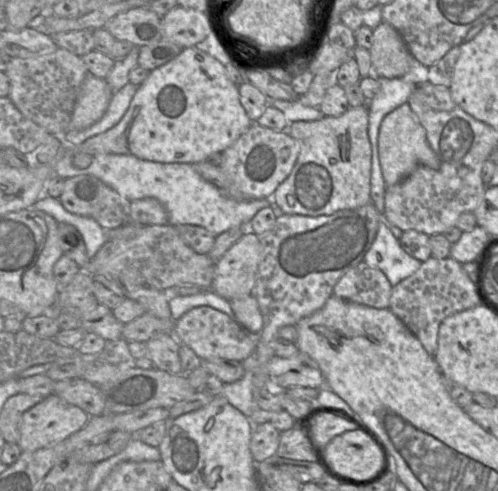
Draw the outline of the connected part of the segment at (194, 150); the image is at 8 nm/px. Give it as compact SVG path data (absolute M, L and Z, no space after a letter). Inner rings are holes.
M185 47L181 53L174 59L161 65L149 72L148 77L137 86L136 93L130 103L128 110L126 111L120 122L108 131L93 136L86 140L84 143L71 147L73 150L73 158L77 153L88 153L92 155L99 154L123 154L134 155L139 159L160 162L160 163L199 163L204 162L208 157L214 153L222 153L228 147L233 145L241 135L245 134L253 124L253 121L248 117L244 107L240 101L239 88L235 85L227 76L225 66L210 54L193 47Z

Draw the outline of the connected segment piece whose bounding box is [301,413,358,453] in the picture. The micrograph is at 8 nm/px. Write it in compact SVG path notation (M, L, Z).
M315 413L301 426L310 437L314 452L323 449L334 437L358 430L356 424L329 413Z

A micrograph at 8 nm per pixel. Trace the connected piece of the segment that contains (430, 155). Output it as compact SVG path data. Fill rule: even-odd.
M408 102L388 113L382 120L378 135L378 156L386 189L405 179L418 166L434 170L440 167L440 160L427 141L426 131Z

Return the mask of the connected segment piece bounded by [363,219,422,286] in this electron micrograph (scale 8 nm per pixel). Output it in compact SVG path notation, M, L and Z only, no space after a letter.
M385 220L380 222L377 235L363 261L381 270L392 286L414 274L422 262L408 255L401 247Z

